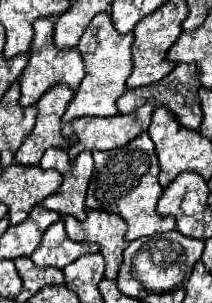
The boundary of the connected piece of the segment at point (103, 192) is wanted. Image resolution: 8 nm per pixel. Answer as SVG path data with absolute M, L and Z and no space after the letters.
M142 133L132 141L132 145L126 147L128 151L96 151L94 153L94 175L88 185L88 197L86 207L88 209L100 209L108 213L120 215L126 225L126 241L134 241L138 237L146 235L158 235L164 231L172 231L176 227L174 217L160 217L156 213L156 203L162 197L162 187L158 183L158 159L154 151L154 143L148 137L148 133Z

